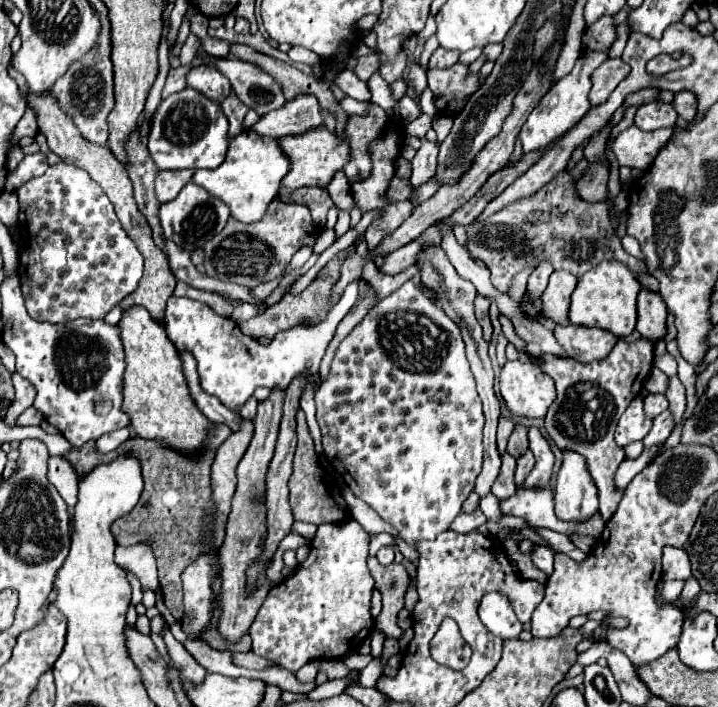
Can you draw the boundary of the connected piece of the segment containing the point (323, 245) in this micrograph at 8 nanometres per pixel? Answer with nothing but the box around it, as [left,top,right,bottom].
[313,228,335,253]

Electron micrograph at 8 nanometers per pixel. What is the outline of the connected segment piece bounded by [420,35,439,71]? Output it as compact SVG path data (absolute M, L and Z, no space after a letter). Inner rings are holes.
M435 35L431 36L425 43L424 50L420 57L420 66L424 71L429 70L428 61L433 52L439 47L439 42Z

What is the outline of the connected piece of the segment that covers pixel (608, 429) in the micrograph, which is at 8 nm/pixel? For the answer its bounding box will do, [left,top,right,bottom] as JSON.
[539,338,653,522]

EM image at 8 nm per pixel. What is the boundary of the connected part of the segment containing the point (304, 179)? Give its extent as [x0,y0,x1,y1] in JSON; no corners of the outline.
[279,128,349,190]

